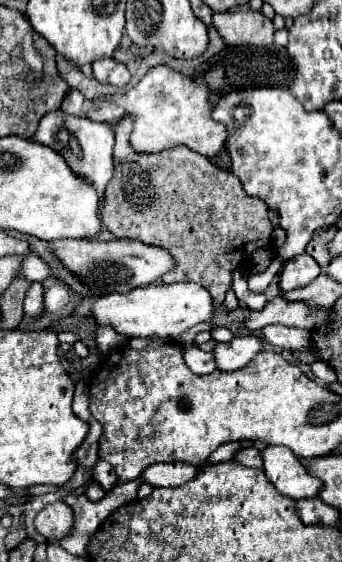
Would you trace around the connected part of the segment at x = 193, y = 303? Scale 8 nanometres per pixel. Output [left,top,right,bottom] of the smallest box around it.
[91,283,213,339]

